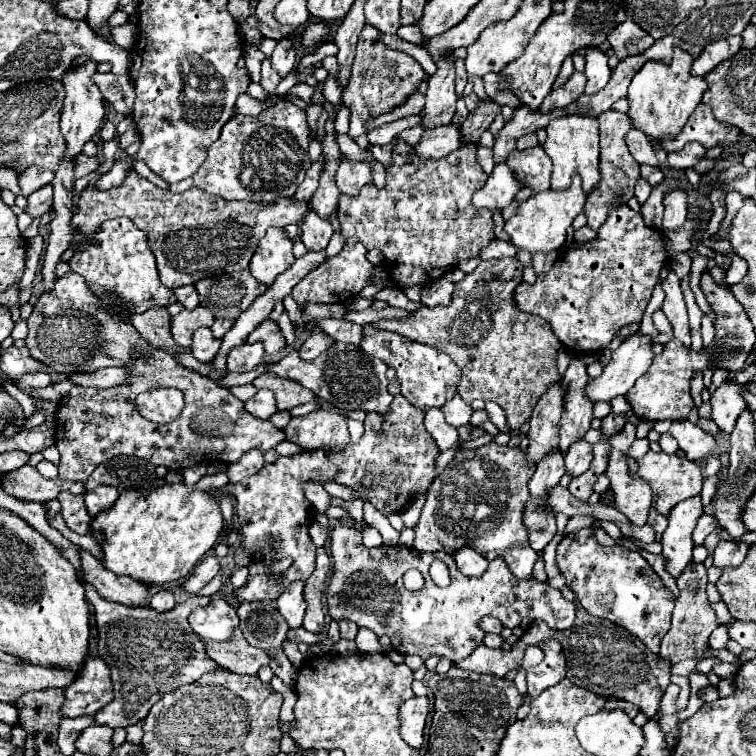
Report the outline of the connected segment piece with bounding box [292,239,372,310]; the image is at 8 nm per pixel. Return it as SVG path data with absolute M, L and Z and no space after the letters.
M346 241L344 249L336 255L326 259L318 269L310 271L294 289L292 297L303 310L306 301L312 303L346 303L354 295L358 295L370 283L372 263L366 259L366 247L360 241Z

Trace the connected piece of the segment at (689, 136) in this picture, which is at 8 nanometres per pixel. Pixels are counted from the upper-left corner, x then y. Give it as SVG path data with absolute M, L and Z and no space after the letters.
M700 103L678 135L662 139L662 147L670 153L670 151L682 149L690 141L698 141L706 149L720 145L724 151L728 151L738 143L740 135L742 135L742 131L738 127L714 119L712 109L704 103Z

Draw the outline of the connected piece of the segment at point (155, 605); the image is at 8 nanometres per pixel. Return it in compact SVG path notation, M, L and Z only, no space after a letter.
M166 589L158 591L158 593L152 595L152 599L150 599L150 607L152 607L152 609L158 609L158 611L168 611L168 609L172 609L174 605L176 605L176 597L174 597L172 591L166 591Z

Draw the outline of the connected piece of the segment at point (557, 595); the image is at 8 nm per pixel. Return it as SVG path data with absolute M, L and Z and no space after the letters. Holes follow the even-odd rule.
M344 523L332 527L330 539L330 551L334 557L334 573L326 589L330 617L334 621L354 621L360 627L368 627L378 637L388 635L392 647L402 655L420 655L424 661L430 655L446 655L452 661L462 661L482 645L486 631L480 629L480 621L486 615L500 619L500 623L510 629L520 625L524 617L542 619L552 629L568 629L574 623L576 607L566 601L559 590L536 579L518 581L502 557L494 559L486 573L474 579L460 573L450 553L424 553L402 545L368 549L362 543L360 531ZM434 559L444 561L450 569L452 583L446 589L434 585L428 575L430 561ZM412 567L420 569L426 577L420 591L406 591L402 585L402 575Z

